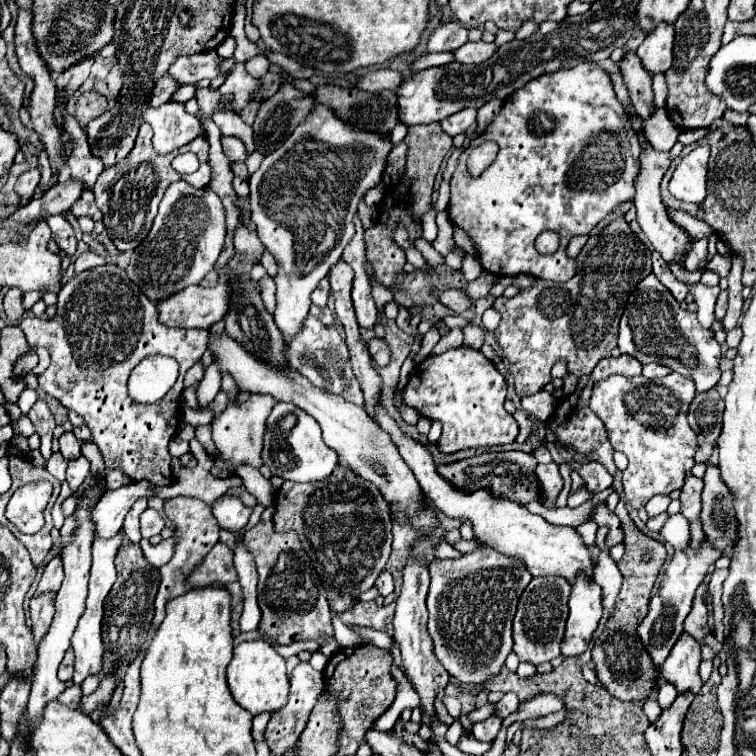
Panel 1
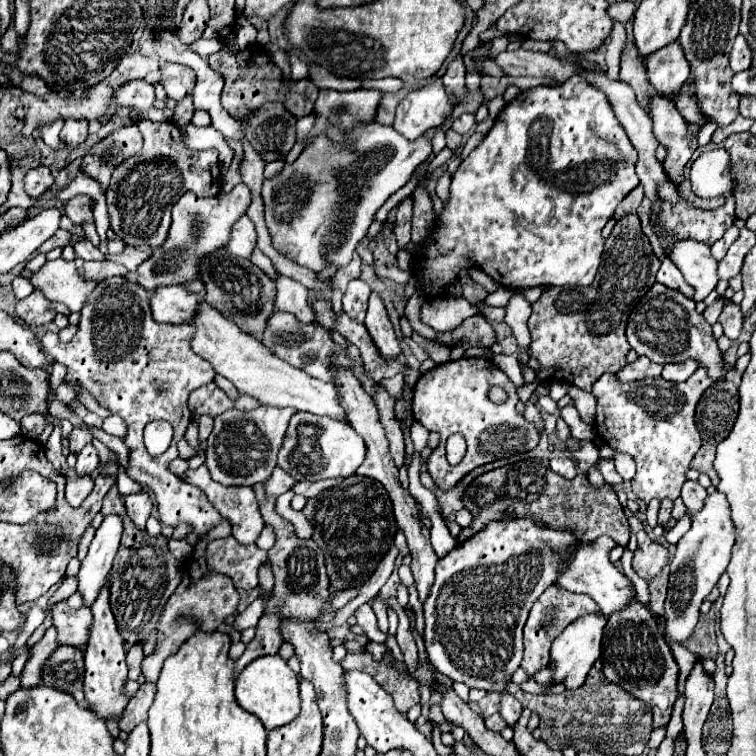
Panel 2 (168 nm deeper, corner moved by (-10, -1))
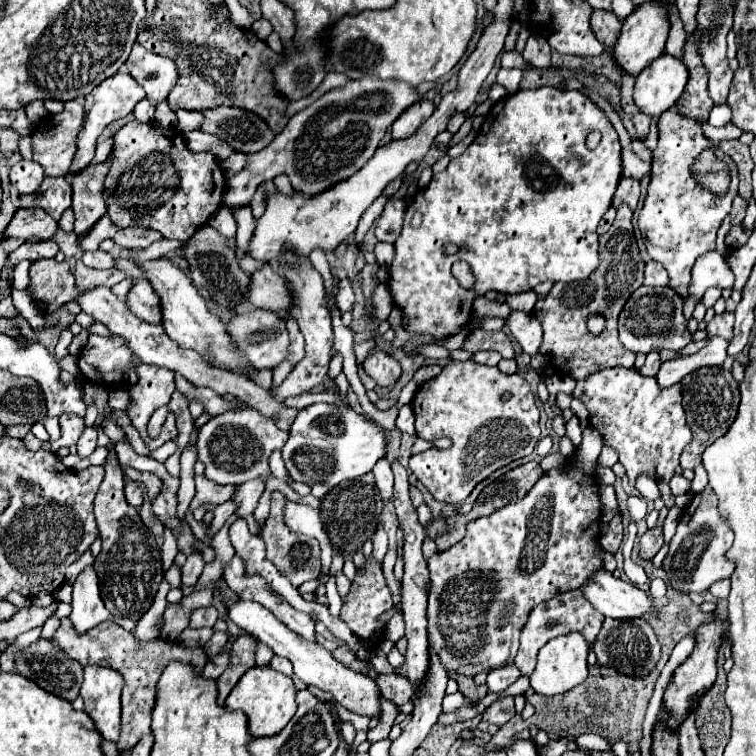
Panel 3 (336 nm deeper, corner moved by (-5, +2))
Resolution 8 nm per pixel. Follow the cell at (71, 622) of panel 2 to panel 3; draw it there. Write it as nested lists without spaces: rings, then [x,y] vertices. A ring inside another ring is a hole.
[[[62,619],[62,625],[56,631],[54,641],[60,645],[60,649],[68,657],[76,659],[82,667],[86,667],[86,665],[110,667],[124,677],[121,695],[121,734],[120,741],[118,741],[120,751],[134,747],[144,735],[152,733],[150,723],[152,723],[152,709],[156,705],[156,685],[158,685],[158,679],[160,679],[162,671],[166,669],[166,665],[170,661],[188,663],[200,675],[208,661],[208,655],[204,649],[190,649],[190,647],[184,647],[182,643],[174,643],[174,641],[170,643],[164,639],[154,639],[148,643],[138,641],[134,637],[134,633],[122,629],[114,621],[104,621],[102,625],[90,629],[88,633],[78,635],[78,633],[74,633],[72,623],[68,619]]]

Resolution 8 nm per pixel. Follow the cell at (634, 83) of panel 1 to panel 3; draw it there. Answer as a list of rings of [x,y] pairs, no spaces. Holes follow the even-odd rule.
[[[666,111],[658,119],[658,131],[660,139],[652,159],[652,181],[644,199],[644,207],[638,215],[638,227],[648,245],[664,253],[670,251],[670,267],[664,267],[670,277],[668,287],[680,291],[680,295],[686,299],[694,261],[716,249],[716,233],[724,217],[730,213],[732,199],[738,195],[738,170],[728,155],[720,155],[720,159],[730,168],[731,181],[726,195],[718,197],[704,189],[692,175],[692,165],[704,149],[716,149],[718,153],[718,145],[704,137],[700,123],[686,119],[676,111]]]

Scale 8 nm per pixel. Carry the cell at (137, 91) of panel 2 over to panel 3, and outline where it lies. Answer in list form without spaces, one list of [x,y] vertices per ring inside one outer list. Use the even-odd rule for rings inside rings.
[[[116,73],[108,79],[104,79],[84,101],[84,125],[82,125],[82,131],[78,133],[78,139],[76,139],[76,155],[72,159],[72,165],[70,165],[70,171],[68,175],[76,175],[80,173],[82,169],[86,169],[86,165],[92,163],[92,157],[94,157],[94,147],[96,147],[96,139],[98,135],[116,119],[122,119],[126,115],[132,113],[134,105],[138,101],[144,99],[144,89],[138,87],[138,83],[128,75],[128,73]]]

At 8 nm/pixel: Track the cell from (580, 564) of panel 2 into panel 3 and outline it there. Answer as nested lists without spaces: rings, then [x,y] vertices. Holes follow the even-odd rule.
[[[600,569],[594,579],[582,587],[586,599],[604,615],[612,619],[636,619],[644,615],[658,615],[652,599],[626,579],[616,579],[612,573]]]

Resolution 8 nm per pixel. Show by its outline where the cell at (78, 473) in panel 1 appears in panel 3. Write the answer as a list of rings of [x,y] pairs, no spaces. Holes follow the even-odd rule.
[[[86,427],[84,429],[84,433],[80,435],[80,439],[76,443],[80,457],[88,457],[96,449],[96,437],[98,437],[98,429],[96,427]]]

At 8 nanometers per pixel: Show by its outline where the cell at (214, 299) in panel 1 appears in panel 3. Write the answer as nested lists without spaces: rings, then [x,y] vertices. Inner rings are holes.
[[[146,279],[134,281],[132,289],[128,291],[126,305],[138,319],[154,325],[160,323],[160,299]]]

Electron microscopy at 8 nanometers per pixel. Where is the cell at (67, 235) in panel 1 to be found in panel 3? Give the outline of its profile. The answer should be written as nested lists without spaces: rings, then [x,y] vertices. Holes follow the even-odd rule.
[[[100,249],[84,253],[82,261],[84,261],[84,265],[94,267],[94,269],[112,269],[114,267],[114,257],[106,251],[100,251]]]

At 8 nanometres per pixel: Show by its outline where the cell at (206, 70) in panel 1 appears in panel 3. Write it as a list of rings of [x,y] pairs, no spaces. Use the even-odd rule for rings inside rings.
[[[148,53],[144,59],[132,63],[128,73],[138,81],[138,85],[142,85],[142,89],[146,91],[146,99],[154,105],[166,101],[170,89],[178,83],[174,61],[154,53]]]

